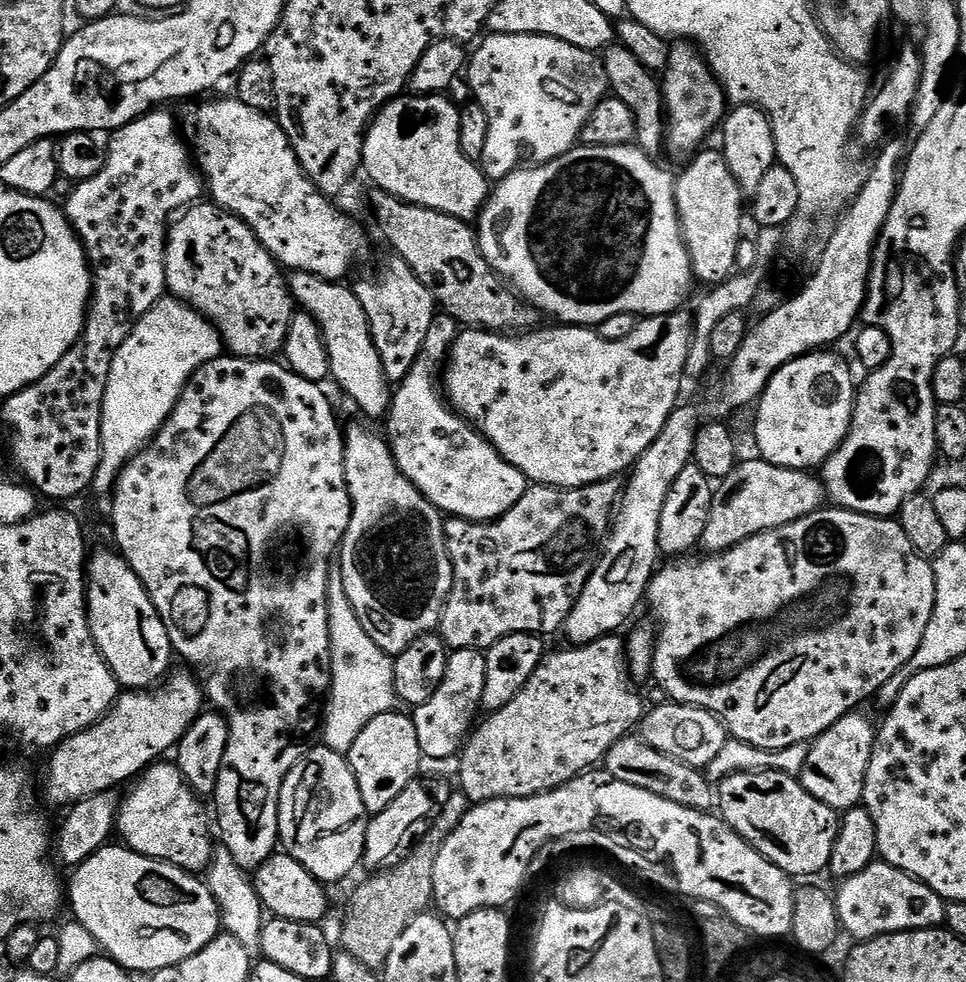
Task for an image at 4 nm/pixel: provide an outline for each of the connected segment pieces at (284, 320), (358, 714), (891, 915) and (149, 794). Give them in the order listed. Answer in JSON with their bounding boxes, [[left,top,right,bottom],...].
[[166,202,294,360],[322,570,398,754],[834,862,946,942],[119,762,214,873]]

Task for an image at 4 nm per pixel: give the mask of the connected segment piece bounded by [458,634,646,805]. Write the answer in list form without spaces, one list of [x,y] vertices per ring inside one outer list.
[[[619,635],[603,636],[589,644],[564,646],[561,652],[549,651],[520,693],[502,710],[485,715],[468,736],[460,757],[459,791],[473,805],[491,800],[509,800],[553,792],[576,776],[595,769],[621,738],[629,735],[646,715],[646,703],[635,692],[626,669],[630,661],[626,644]]]

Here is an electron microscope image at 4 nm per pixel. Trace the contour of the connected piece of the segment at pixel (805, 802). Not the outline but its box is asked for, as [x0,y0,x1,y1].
[718,772,840,878]

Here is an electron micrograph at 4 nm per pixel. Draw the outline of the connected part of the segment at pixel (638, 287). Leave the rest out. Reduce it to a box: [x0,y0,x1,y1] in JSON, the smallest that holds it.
[478,143,694,326]

